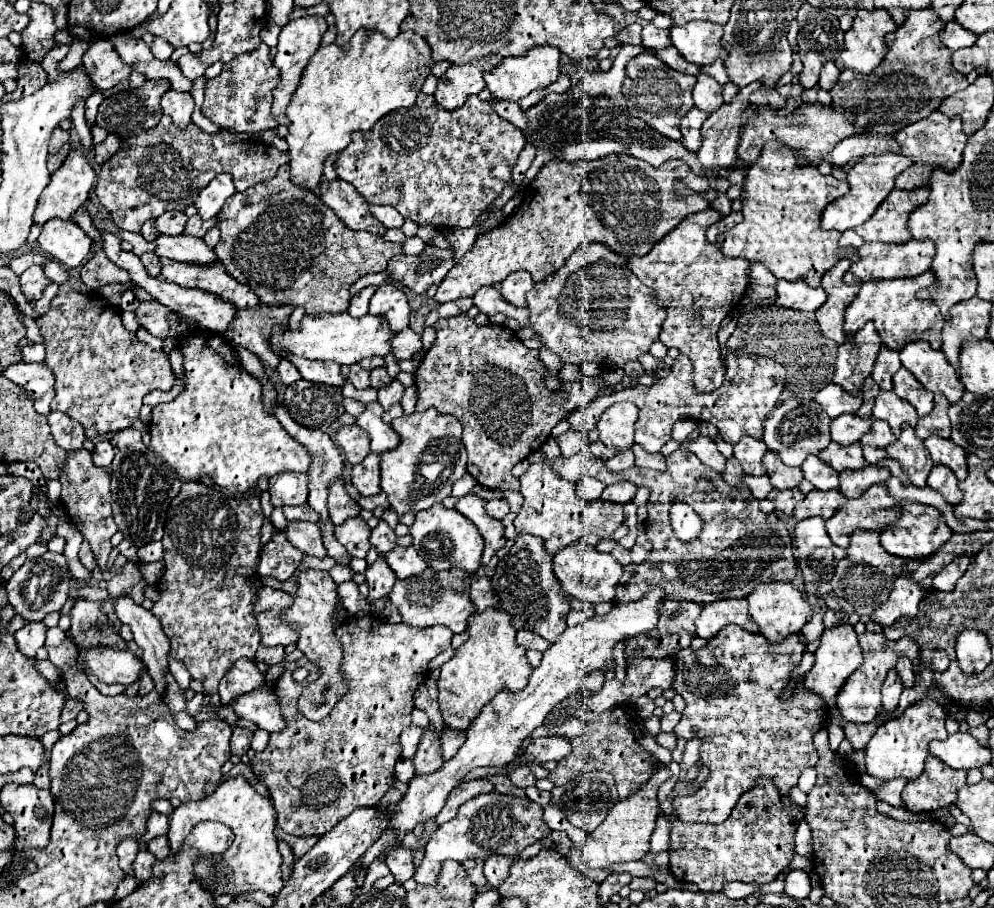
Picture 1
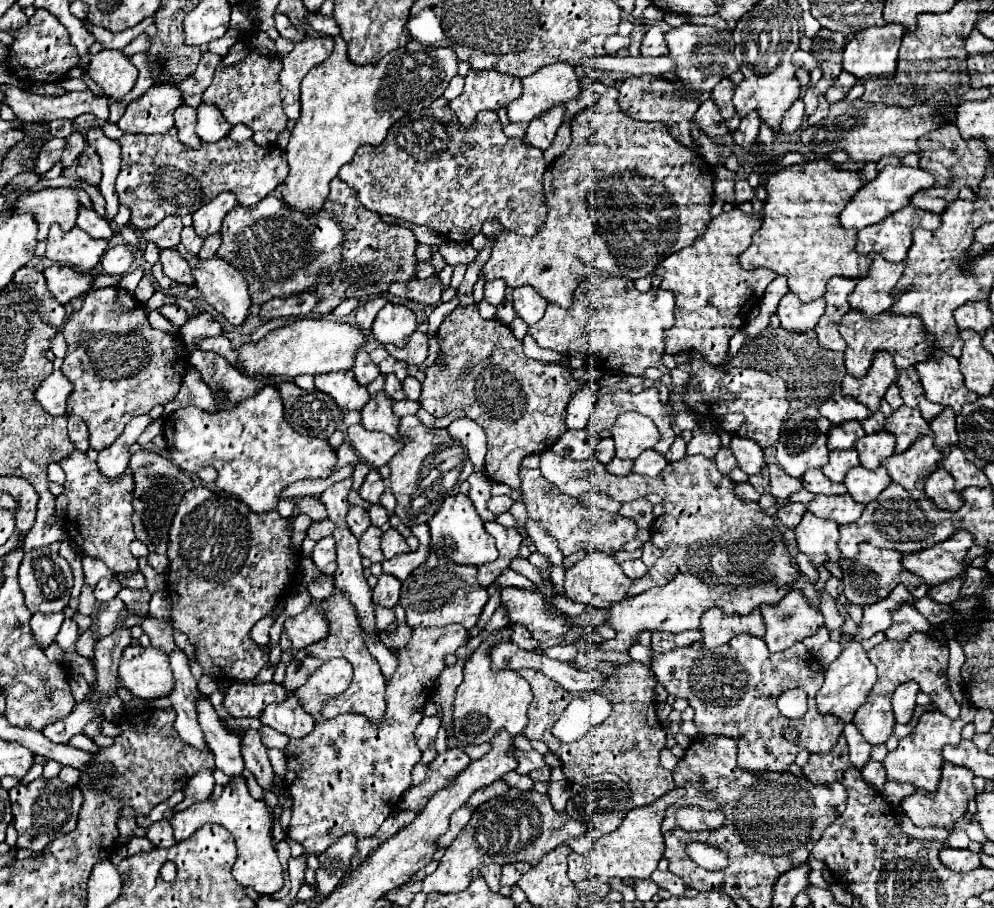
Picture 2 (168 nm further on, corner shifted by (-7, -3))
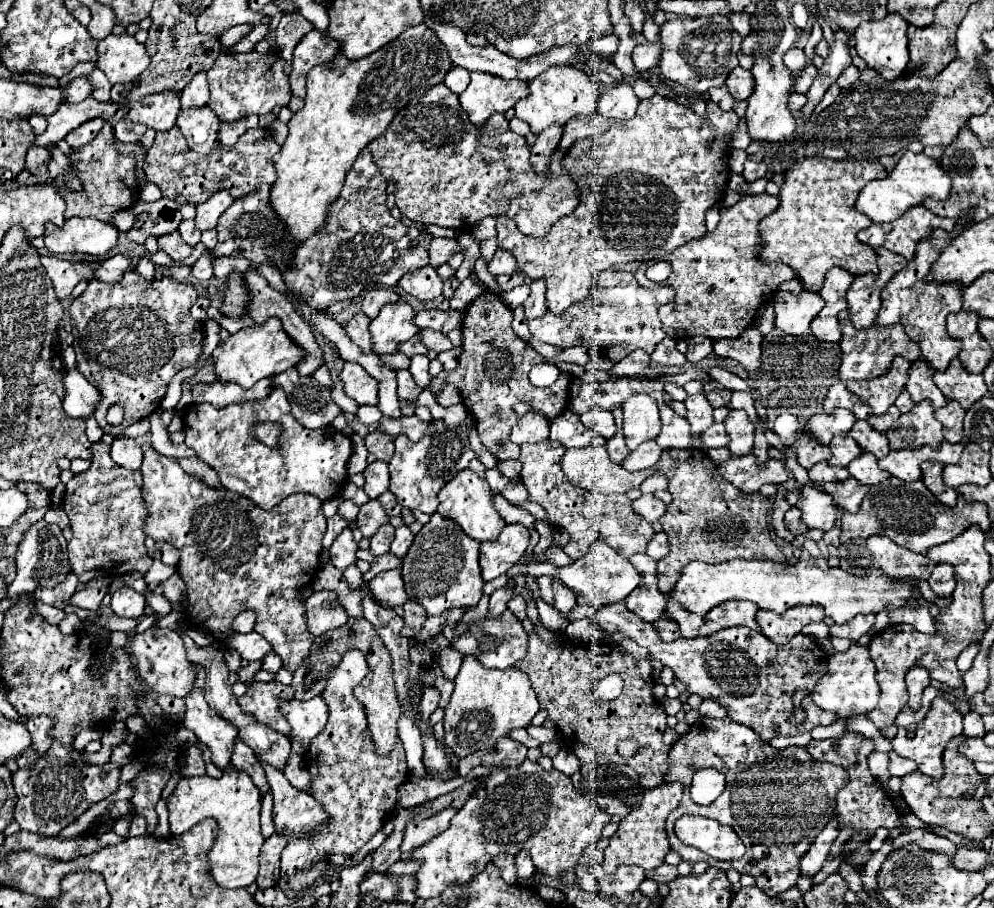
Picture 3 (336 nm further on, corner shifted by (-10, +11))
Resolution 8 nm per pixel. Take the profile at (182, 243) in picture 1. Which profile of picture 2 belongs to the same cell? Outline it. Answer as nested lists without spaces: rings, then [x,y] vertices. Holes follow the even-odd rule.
[[[212,257],[200,261],[200,267],[192,269],[196,285],[204,299],[234,327],[244,325],[250,311],[248,283],[230,263]]]

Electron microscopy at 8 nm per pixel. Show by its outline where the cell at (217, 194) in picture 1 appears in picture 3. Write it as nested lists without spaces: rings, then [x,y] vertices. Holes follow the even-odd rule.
[[[219,191],[215,195],[211,195],[205,203],[197,205],[197,217],[195,217],[195,227],[199,231],[205,229],[213,229],[217,225],[217,219],[221,217],[221,213],[233,203],[229,191]]]

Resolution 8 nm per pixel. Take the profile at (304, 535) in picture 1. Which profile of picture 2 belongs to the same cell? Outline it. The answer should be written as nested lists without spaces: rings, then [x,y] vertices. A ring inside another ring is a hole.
[[[326,537],[316,543],[314,553],[312,553],[314,565],[324,573],[324,575],[334,575],[336,571],[336,547],[334,547],[334,537]]]

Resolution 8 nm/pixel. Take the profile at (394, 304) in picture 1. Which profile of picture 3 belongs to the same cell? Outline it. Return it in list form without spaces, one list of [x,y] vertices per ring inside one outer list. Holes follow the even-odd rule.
[[[405,299],[383,305],[379,315],[369,323],[373,351],[377,355],[395,353],[397,351],[395,345],[417,335],[419,327],[415,325],[413,317],[415,317],[415,311]]]

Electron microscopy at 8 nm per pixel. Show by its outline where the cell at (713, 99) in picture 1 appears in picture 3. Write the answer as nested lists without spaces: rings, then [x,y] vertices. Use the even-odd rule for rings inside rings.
[[[735,67],[735,69],[729,73],[725,85],[727,85],[727,89],[729,89],[729,93],[733,95],[735,101],[747,99],[747,97],[751,95],[751,85],[753,85],[753,81],[751,81],[751,71],[747,71],[747,69],[743,69],[743,67]]]

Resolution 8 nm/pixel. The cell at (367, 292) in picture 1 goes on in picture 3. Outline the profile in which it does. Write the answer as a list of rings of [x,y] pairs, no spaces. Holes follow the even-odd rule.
[[[373,289],[363,299],[363,313],[369,319],[373,319],[385,303],[393,303],[397,299],[399,299],[399,295],[395,291],[391,291],[391,289]]]

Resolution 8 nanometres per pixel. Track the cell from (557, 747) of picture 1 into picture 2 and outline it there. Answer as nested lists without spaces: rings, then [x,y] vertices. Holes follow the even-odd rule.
[[[514,749],[514,757],[518,761],[518,767],[516,767],[516,773],[520,775],[528,775],[532,769],[538,769],[544,765],[544,757],[538,753],[538,751],[520,751],[520,749]]]

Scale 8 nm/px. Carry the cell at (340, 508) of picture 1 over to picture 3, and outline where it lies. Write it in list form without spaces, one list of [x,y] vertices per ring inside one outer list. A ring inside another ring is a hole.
[[[377,499],[361,505],[359,515],[357,515],[357,527],[361,529],[363,537],[373,537],[377,533],[379,525],[383,525],[383,523],[389,523],[389,517]]]

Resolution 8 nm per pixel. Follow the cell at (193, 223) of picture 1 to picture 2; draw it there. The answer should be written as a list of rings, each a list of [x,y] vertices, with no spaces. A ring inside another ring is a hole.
[[[184,227],[184,229],[182,229],[182,245],[186,247],[188,253],[198,253],[200,247],[202,247],[202,241],[204,241],[204,239],[198,237],[192,227]]]

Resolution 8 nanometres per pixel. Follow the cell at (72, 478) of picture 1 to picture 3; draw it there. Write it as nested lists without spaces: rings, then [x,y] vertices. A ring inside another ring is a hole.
[[[95,443],[91,467],[83,473],[77,473],[65,485],[63,511],[69,517],[69,527],[73,539],[69,541],[69,563],[75,575],[81,575],[89,569],[103,569],[111,576],[120,576],[137,571],[145,573],[151,567],[151,557],[143,545],[145,531],[143,523],[147,521],[147,505],[141,495],[141,471],[129,471],[119,467],[109,457],[109,445]]]

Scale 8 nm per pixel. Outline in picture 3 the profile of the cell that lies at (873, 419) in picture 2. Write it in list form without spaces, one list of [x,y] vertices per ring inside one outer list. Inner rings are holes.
[[[891,407],[887,413],[883,413],[883,415],[871,415],[867,421],[877,429],[877,431],[881,431],[881,433],[885,433],[895,421],[897,421],[897,417],[899,417],[899,411],[897,411],[897,407]]]

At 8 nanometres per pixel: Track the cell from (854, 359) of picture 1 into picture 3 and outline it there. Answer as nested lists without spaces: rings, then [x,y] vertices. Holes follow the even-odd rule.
[[[895,357],[887,373],[867,381],[847,381],[847,389],[861,397],[873,409],[875,415],[883,415],[905,389],[909,365],[911,363],[907,359]]]

